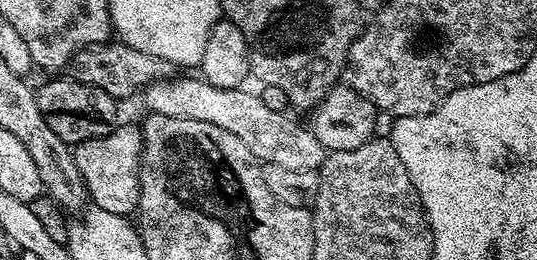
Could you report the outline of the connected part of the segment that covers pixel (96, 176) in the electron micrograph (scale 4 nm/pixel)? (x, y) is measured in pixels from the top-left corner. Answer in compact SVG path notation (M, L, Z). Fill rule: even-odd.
M115 126L105 137L74 144L73 150L90 202L105 209L105 213L130 216L139 205L139 154L143 151L143 133L138 126L123 126Z

